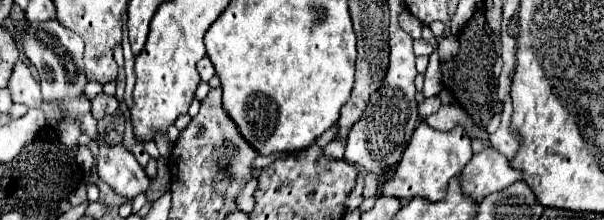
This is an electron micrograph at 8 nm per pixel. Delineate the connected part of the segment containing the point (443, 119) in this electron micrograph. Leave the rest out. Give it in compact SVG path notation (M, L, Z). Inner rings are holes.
M442 105L434 115L424 119L426 125L430 125L432 129L438 131L450 131L454 125L462 125L470 137L478 137L478 139L488 139L488 133L480 127L476 127L472 123L472 119L468 117L468 113L460 107L460 105Z

